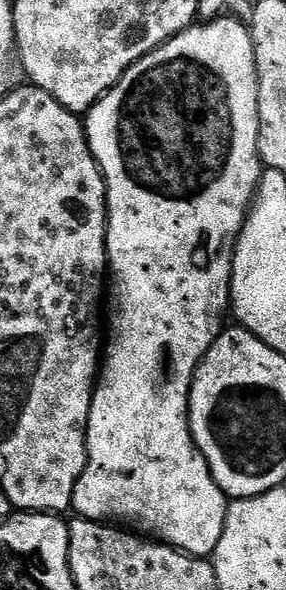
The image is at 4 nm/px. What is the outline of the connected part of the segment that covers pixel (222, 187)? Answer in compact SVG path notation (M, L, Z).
M223 16L213 22L191 24L188 29L181 30L174 38L167 40L163 46L156 47L140 60L136 60L136 64L132 64L124 72L120 81L84 118L90 151L106 178L108 337L104 342L104 357L94 383L94 399L88 416L86 467L74 489L72 510L75 515L91 518L93 522L121 524L131 531L141 532L151 539L173 546L175 550L192 554L195 558L213 555L216 544L220 544L228 495L218 487L204 456L194 444L190 431L190 386L202 358L224 329L222 317L231 309L230 274L234 270L234 246L238 243L242 225L246 223L246 216L264 169L262 157L258 154L258 73L252 36L245 21L237 22L230 17Z

